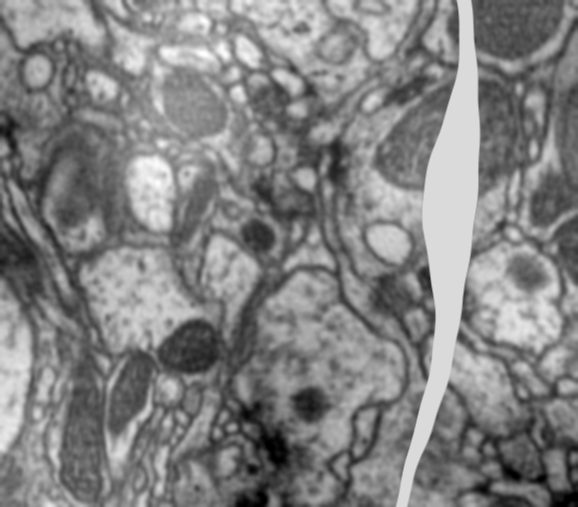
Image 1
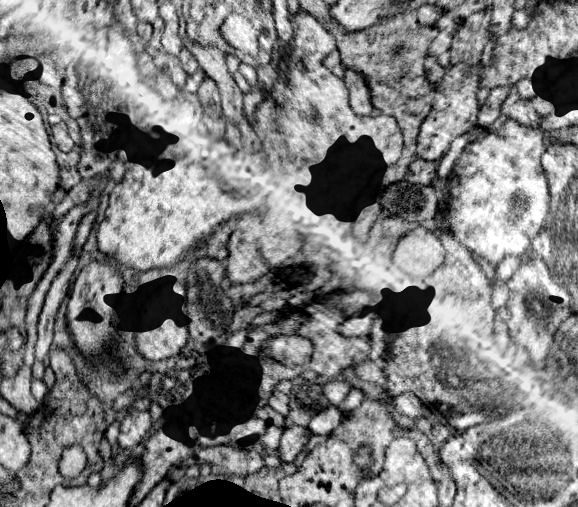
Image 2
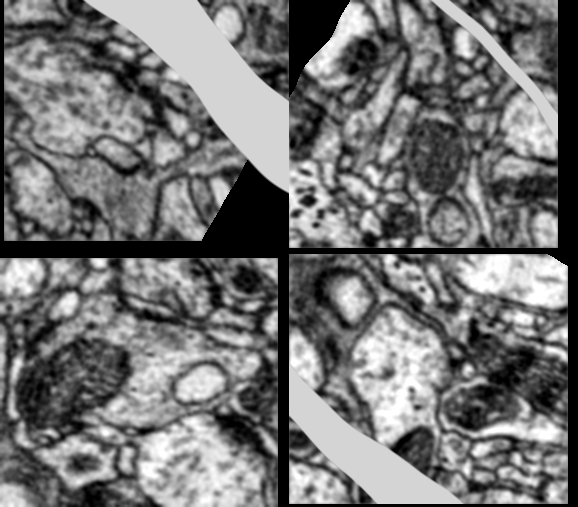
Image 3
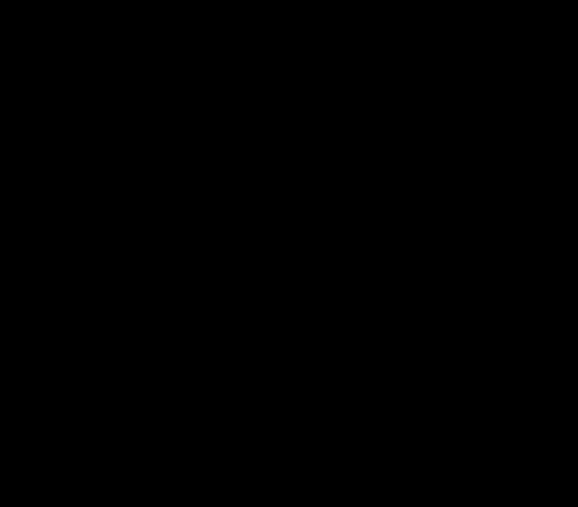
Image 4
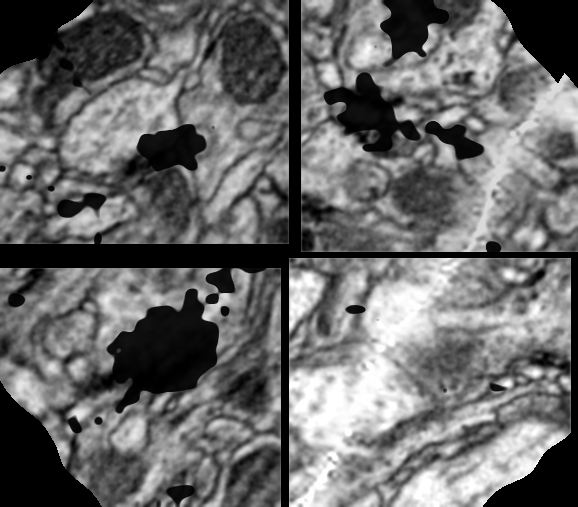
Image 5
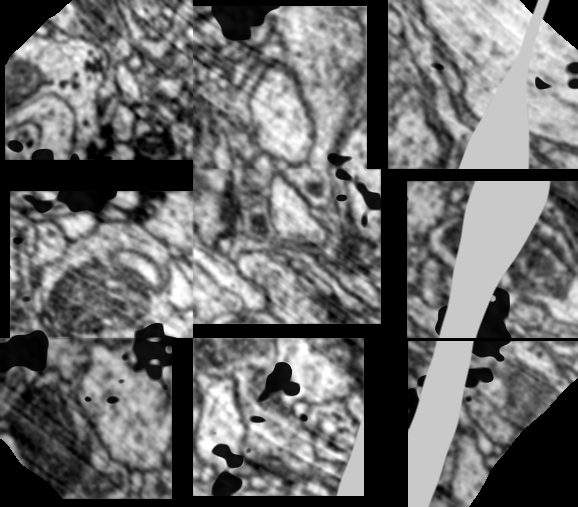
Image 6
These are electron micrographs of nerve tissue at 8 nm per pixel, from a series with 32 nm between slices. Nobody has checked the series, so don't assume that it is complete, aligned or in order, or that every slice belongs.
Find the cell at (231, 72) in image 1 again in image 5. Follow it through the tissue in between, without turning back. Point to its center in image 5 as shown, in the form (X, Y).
(424, 152)

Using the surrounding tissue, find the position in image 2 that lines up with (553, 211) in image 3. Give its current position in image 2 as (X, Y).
(225, 269)

